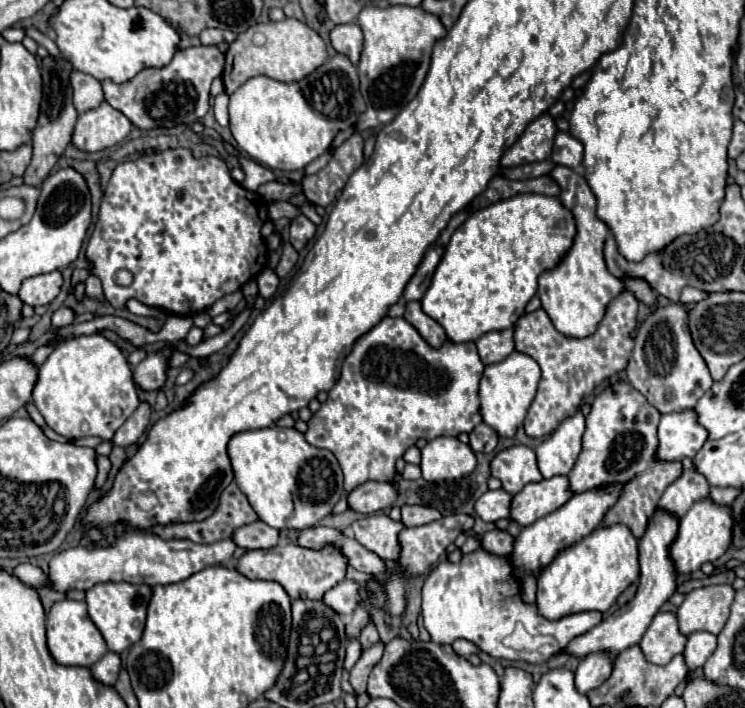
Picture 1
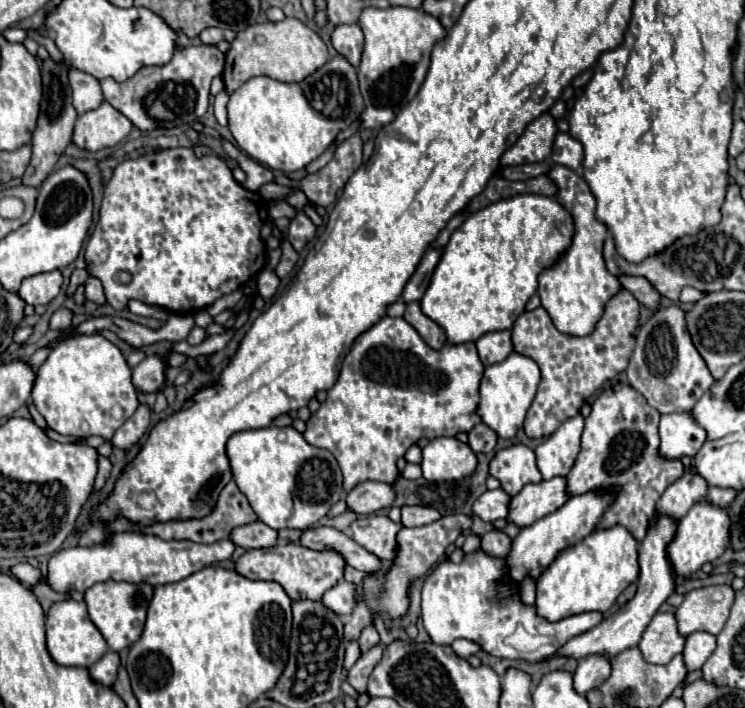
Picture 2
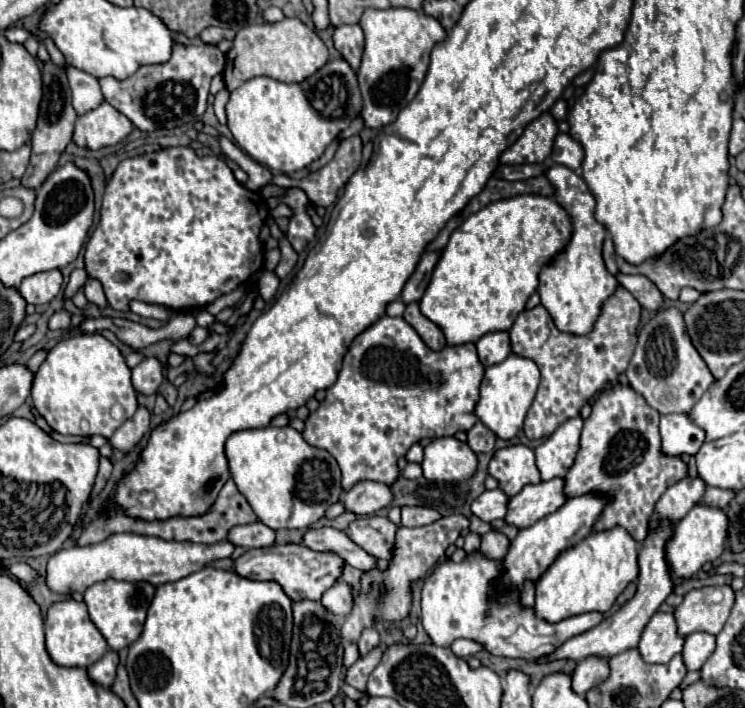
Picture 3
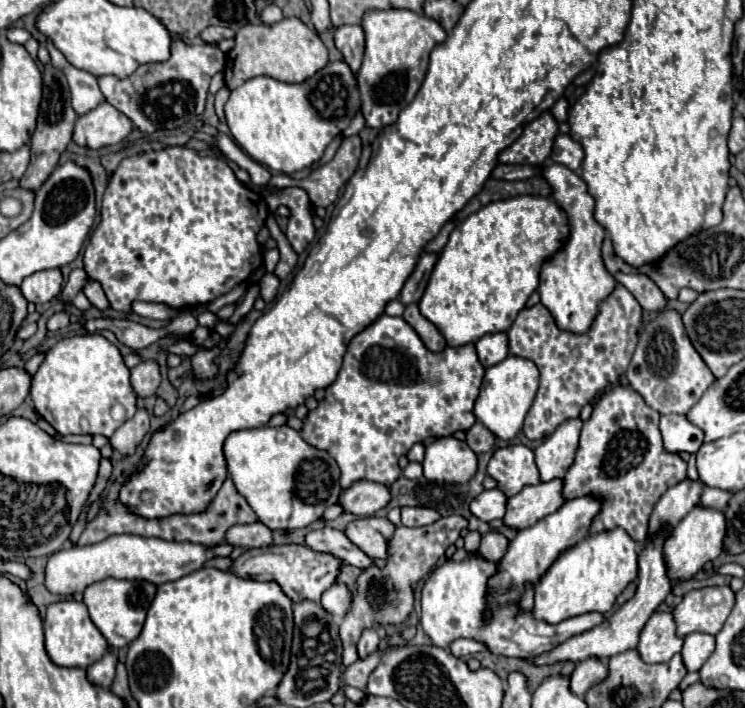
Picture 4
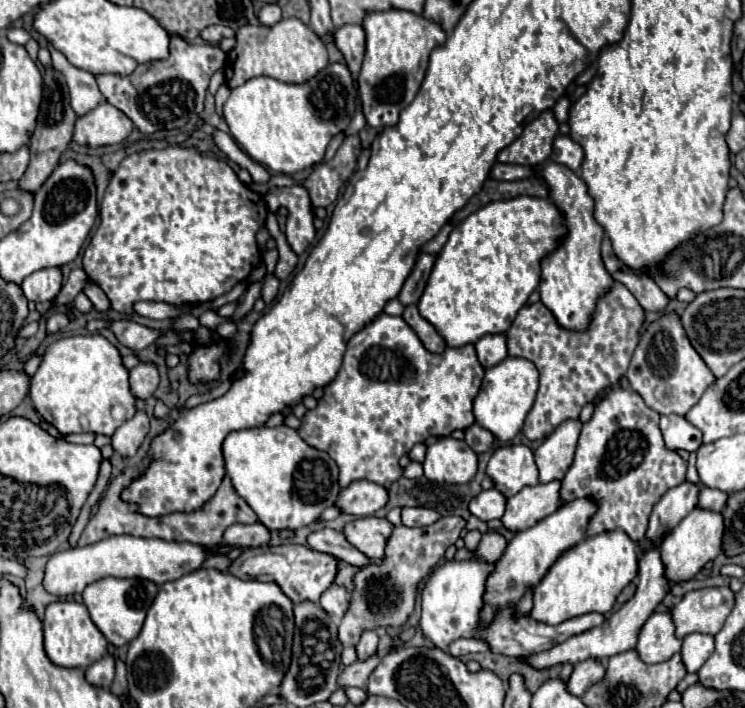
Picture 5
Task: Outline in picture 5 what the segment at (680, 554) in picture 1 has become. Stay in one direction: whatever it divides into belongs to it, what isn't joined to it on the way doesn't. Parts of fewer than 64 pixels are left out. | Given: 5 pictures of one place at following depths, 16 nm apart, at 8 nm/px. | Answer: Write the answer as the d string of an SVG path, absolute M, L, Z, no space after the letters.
M694 508L660 544L660 558L664 564L664 576L668 582L686 582L692 580L706 562L714 560L720 554L720 540L724 534L724 520L720 512L704 512Z

